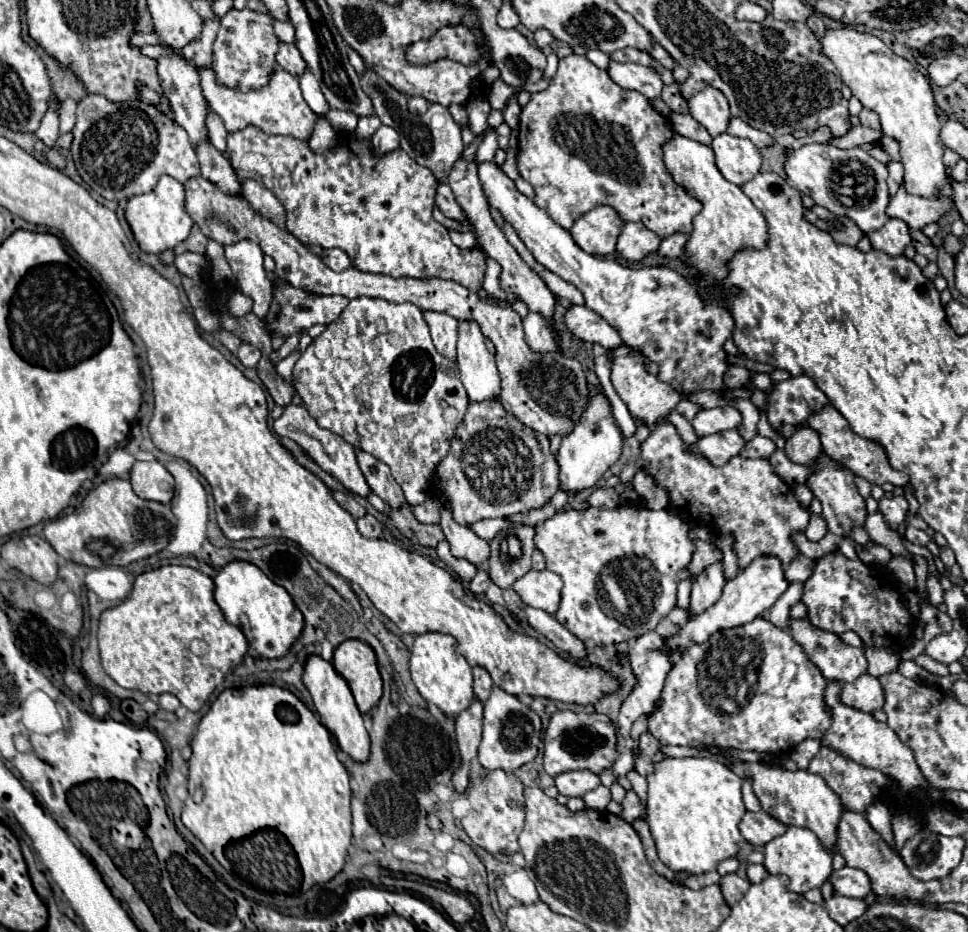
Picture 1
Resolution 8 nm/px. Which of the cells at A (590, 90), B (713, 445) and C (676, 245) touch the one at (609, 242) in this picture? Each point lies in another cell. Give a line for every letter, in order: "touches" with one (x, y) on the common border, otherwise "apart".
A: touches (594, 207)
B: apart
C: apart

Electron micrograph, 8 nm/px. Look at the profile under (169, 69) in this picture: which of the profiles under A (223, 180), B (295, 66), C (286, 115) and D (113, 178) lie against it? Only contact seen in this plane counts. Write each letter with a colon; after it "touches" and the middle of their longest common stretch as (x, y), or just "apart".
A: touches (200, 141)
B: apart
C: touches (201, 90)
D: touches (183, 129)

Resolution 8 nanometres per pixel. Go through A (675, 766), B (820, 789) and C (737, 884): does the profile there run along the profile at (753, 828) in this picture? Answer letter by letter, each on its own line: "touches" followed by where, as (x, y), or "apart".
A: touches (739, 828)
B: touches (774, 818)
C: apart

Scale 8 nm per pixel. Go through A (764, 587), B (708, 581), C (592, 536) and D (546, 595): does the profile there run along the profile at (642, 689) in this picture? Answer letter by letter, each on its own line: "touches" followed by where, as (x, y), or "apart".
A: touches (664, 645)
B: apart
C: touches (642, 635)
D: apart

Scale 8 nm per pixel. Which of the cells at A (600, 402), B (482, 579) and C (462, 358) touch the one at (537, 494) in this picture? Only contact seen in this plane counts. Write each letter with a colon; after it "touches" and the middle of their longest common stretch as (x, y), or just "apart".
A: touches (558, 472)
B: apart
C: touches (484, 399)

